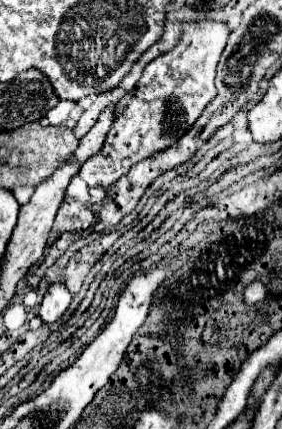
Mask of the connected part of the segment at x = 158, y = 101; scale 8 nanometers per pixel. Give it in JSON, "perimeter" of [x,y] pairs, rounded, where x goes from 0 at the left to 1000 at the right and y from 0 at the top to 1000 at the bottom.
{"perimeter":[[[720,44],[684,54],[642,54],[642,91],[635,100],[571,133],[543,138],[500,184],[486,189],[479,217],[443,221],[422,235],[422,263],[408,268],[408,291],[379,315],[365,347],[294,380],[280,413],[316,436],[387,436],[415,422],[479,375],[507,375],[557,347],[592,347],[592,338],[621,333],[713,268],[727,245],[770,221],[755,198],[762,161],[777,133],[798,114],[798,96],[812,86],[812,63],[791,49]]]}

